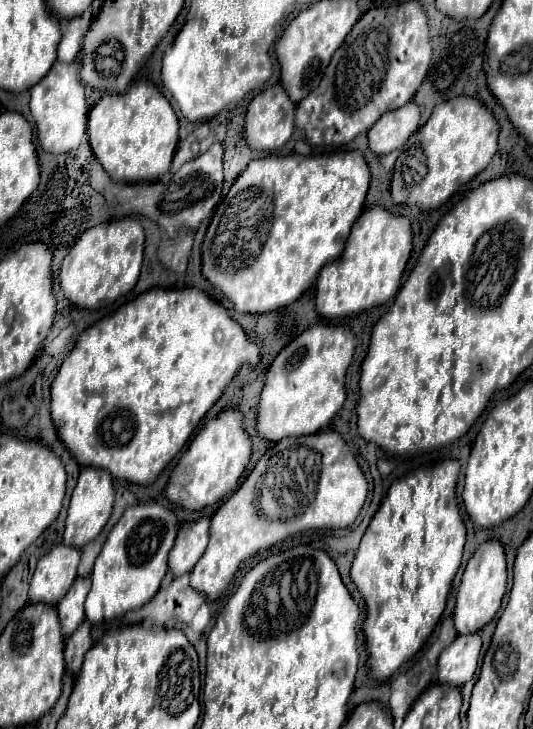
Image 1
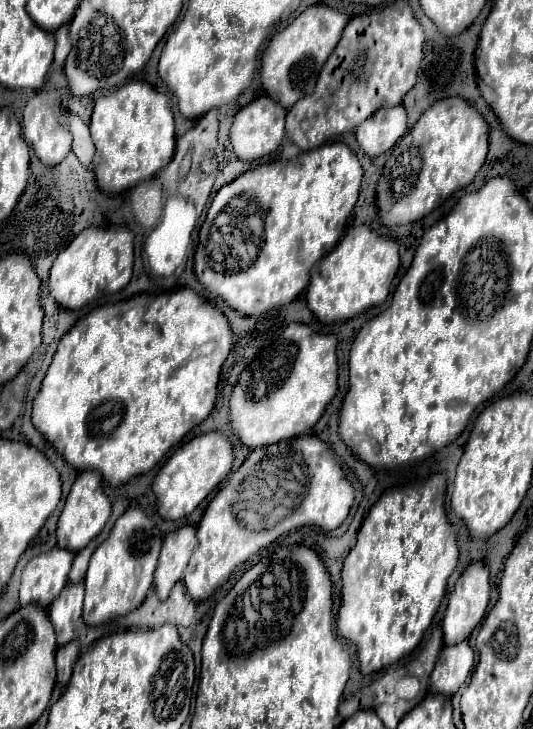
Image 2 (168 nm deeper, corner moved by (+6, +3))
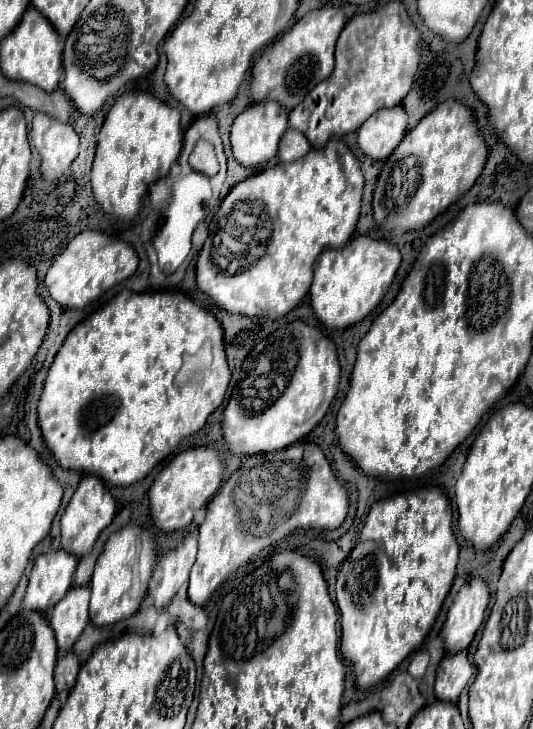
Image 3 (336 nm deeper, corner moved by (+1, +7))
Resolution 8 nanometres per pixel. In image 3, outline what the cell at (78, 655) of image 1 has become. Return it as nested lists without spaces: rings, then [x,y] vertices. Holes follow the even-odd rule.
[[[68,653],[64,659],[60,659],[56,665],[56,671],[54,671],[56,691],[58,693],[70,693],[74,683],[76,683],[78,671],[80,671],[80,663],[78,663],[78,657],[74,653]]]

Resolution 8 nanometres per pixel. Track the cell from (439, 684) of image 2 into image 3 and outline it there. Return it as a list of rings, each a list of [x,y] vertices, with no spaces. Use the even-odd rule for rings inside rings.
[[[456,653],[456,655],[446,655],[440,661],[438,675],[436,675],[436,697],[440,701],[450,701],[456,703],[462,689],[468,685],[470,677],[474,673],[474,665],[468,661],[468,653]]]

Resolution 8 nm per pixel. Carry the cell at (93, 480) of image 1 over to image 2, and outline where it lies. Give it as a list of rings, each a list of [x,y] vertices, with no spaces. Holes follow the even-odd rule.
[[[81,471],[67,495],[65,507],[61,511],[59,517],[59,525],[57,525],[57,545],[63,549],[69,549],[73,553],[81,551],[107,523],[111,515],[111,501],[105,495],[103,487],[101,487],[101,475],[97,471]]]

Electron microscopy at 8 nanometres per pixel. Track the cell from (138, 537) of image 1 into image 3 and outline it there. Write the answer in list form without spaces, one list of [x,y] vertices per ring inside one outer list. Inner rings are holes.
[[[126,525],[120,531],[116,531],[108,539],[94,569],[94,577],[90,583],[92,589],[90,621],[96,627],[104,627],[120,619],[132,617],[146,595],[146,585],[154,569],[154,563],[156,563],[156,551],[152,535],[148,531],[140,529],[138,525]]]

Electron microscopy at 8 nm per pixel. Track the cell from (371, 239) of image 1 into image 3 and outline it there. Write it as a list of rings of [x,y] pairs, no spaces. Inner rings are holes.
[[[356,237],[342,249],[326,249],[314,265],[310,305],[316,319],[328,329],[346,329],[368,317],[386,295],[400,267],[400,251],[372,237]]]

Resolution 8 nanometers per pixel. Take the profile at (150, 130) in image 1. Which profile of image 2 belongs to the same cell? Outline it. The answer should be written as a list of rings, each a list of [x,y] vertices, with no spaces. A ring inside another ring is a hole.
[[[127,81],[109,95],[97,97],[89,129],[93,145],[97,149],[95,177],[103,193],[123,193],[129,187],[135,187],[143,179],[153,179],[153,175],[171,161],[175,151],[175,123],[173,123],[171,99],[165,93],[155,91],[153,85],[149,85],[147,81]]]

